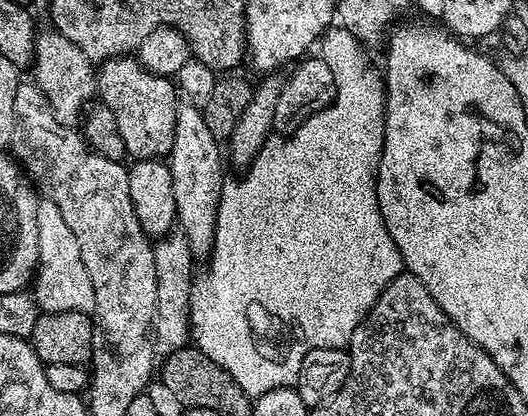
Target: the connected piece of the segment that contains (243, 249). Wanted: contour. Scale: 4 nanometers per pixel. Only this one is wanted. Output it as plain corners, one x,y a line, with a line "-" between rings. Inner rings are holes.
342,25
332,26
324,31
321,47
322,43
321,57
333,76
333,98
326,105
312,110
306,116
308,119
296,129
295,135
279,133
267,138
263,142
263,148
246,164
247,172
236,183
224,182
215,226
215,246
211,248
209,256
211,268
200,283
198,280
191,297
190,334
193,336
194,346
199,347
201,353
205,353
205,357
217,361
217,365
221,365
221,369
225,369
229,377
233,377
233,381
237,381
237,385
241,385
241,389
245,389
245,393
252,397
264,395
273,389
295,387
299,382
301,365
313,349
346,348
357,325
379,300
379,295
404,270
397,245
385,229
385,221
381,217
375,192
375,174
379,171
379,158
383,155
383,116
387,110
384,76
380,68
378,71
371,64
370,57
363,52
366,51
364,44
355,39
353,33
349,33

